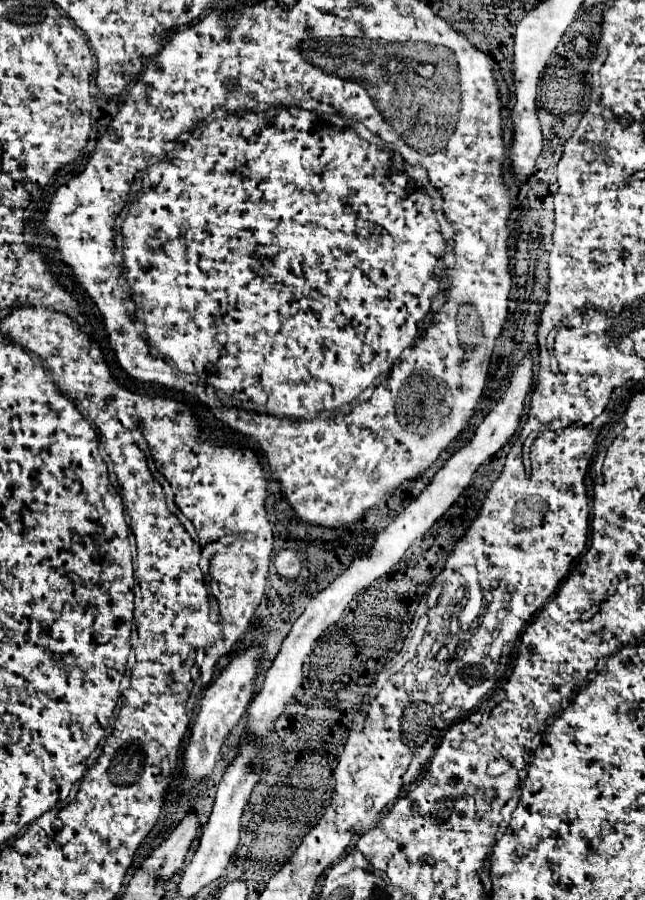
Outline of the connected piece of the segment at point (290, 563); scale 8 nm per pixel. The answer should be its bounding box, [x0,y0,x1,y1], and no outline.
[274,549,301,577]

